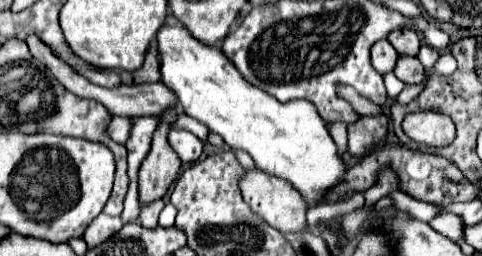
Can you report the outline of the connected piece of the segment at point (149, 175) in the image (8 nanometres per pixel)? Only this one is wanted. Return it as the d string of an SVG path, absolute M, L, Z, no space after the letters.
M177 108L173 110L167 110L161 114L161 124L157 128L157 132L153 134L153 142L151 142L151 150L147 154L147 158L143 160L143 164L139 166L139 202L141 202L141 208L143 204L151 204L155 200L161 200L165 196L165 192L169 190L171 182L175 180L177 176L177 170L181 166L179 158L175 156L175 152L171 150L171 146L167 144L167 134L171 130L171 120L175 120L177 116Z

